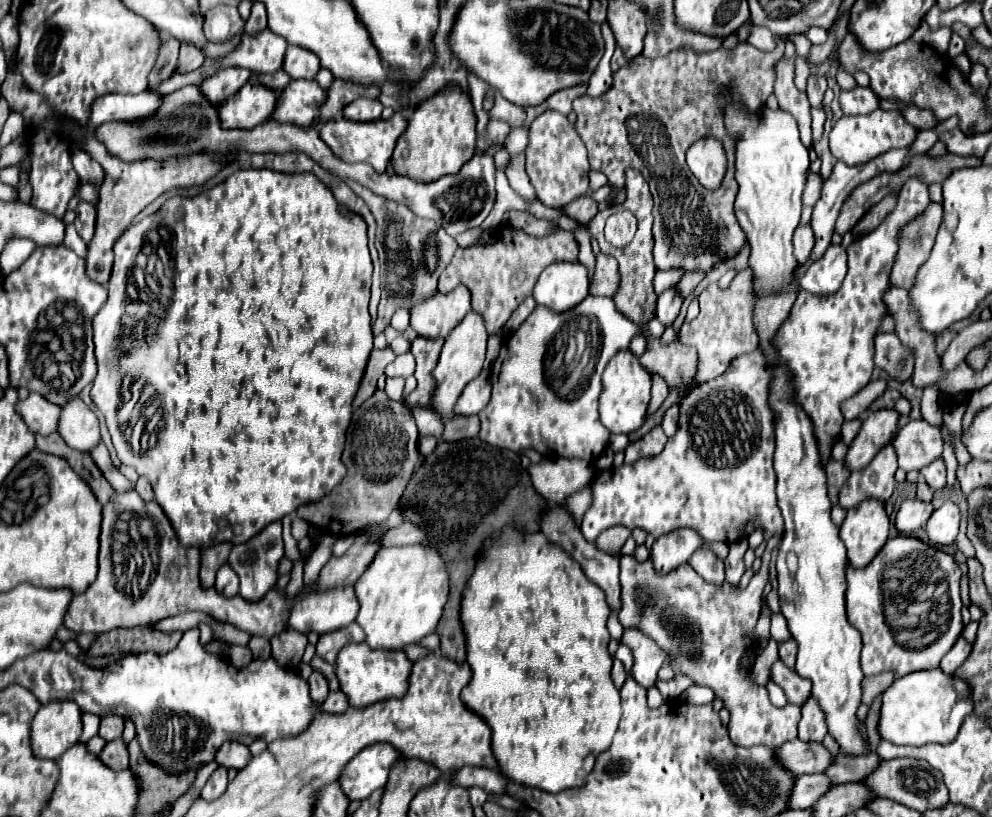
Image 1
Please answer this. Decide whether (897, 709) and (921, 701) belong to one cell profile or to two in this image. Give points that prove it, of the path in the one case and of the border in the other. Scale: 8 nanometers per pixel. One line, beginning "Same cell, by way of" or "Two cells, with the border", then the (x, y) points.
Same cell, by way of (911, 707)

